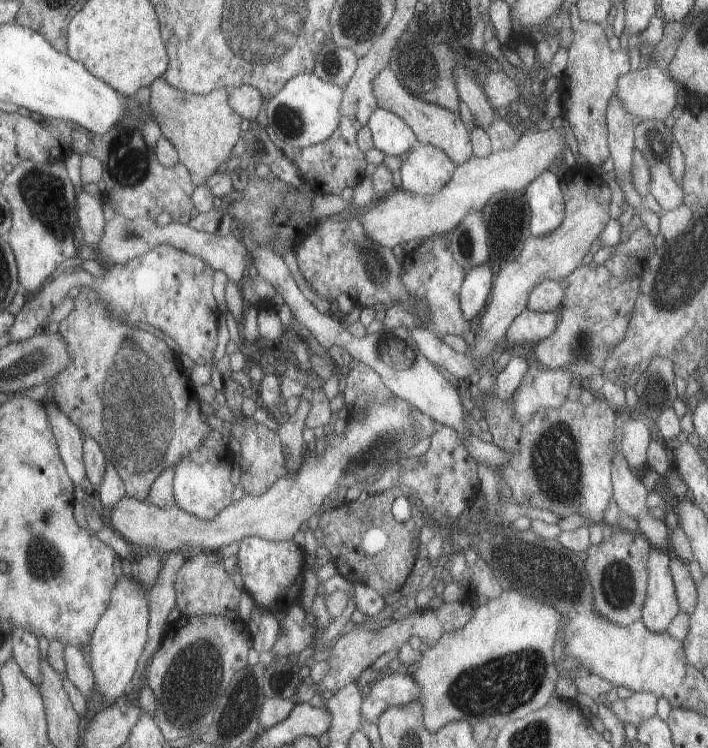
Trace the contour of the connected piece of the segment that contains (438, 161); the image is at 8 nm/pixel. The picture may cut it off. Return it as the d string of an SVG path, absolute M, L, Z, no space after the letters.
M417 144L399 168L401 188L415 196L431 196L441 192L451 180L457 164L439 148Z

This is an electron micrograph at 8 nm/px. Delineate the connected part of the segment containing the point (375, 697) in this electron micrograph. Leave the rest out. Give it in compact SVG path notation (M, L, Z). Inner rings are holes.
M405 672L389 674L383 680L375 682L369 696L363 700L361 712L365 720L375 722L383 710L391 706L405 706L419 698L421 698L421 688L417 686L417 680L411 674Z

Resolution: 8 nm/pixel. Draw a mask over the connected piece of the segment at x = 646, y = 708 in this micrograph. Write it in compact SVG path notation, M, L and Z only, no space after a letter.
M635 692L631 698L611 698L611 712L615 712L623 724L629 722L637 728L641 720L655 716L657 700L659 696L651 692Z

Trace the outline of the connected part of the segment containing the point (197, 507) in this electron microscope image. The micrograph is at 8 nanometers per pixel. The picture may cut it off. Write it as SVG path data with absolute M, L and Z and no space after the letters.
M213 428L213 434L209 436L209 440L199 450L185 456L179 466L175 466L177 468L177 478L175 478L177 506L205 520L219 518L219 514L223 514L223 510L227 510L235 500L235 486L237 486L233 482L235 456L231 452L231 446L227 444L227 440L223 440L221 434L223 432L219 428Z

